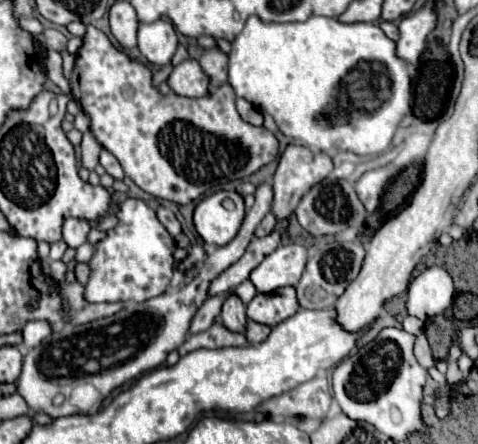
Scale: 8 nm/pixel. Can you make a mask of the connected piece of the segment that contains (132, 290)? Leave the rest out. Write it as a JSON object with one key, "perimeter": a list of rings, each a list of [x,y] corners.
{"perimeter":[[[124,199],[116,211],[118,223],[94,245],[94,255],[88,261],[90,277],[84,299],[88,303],[116,303],[116,301],[146,301],[158,297],[170,285],[174,273],[176,243],[158,221],[156,211],[142,199]]]}

